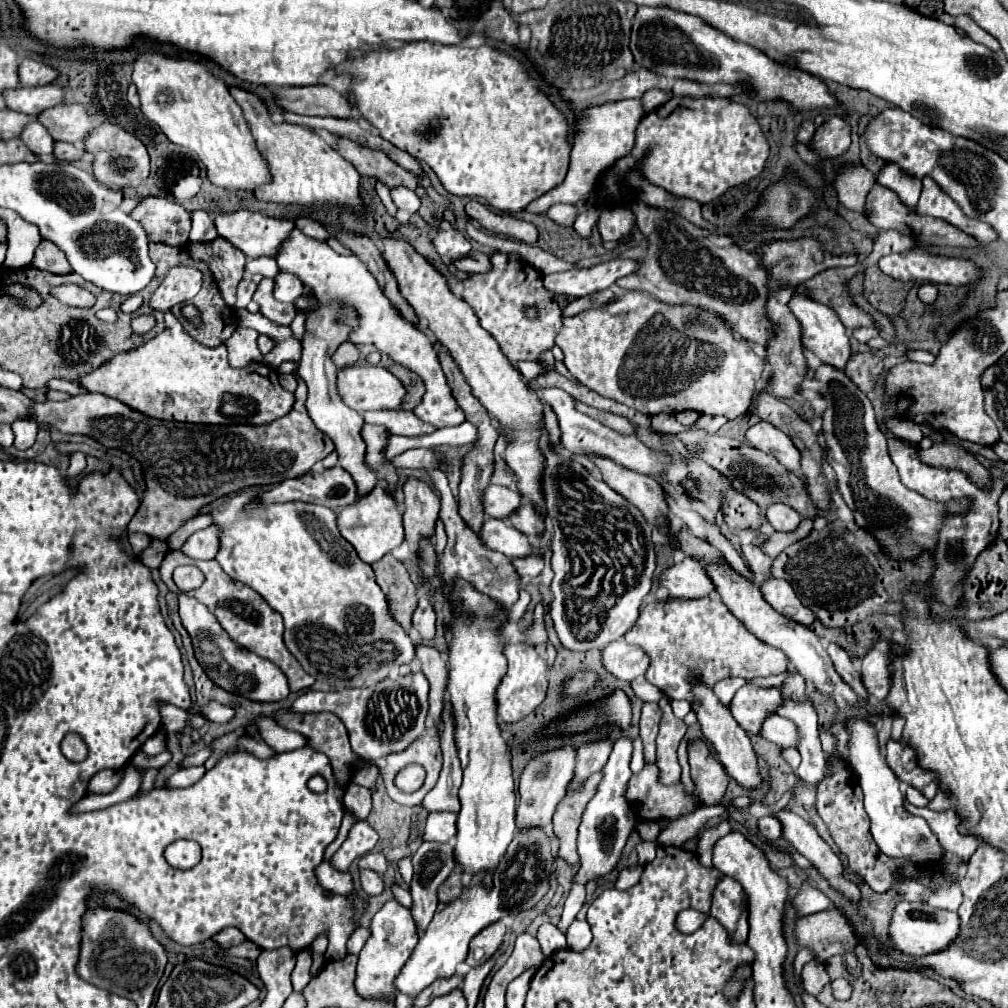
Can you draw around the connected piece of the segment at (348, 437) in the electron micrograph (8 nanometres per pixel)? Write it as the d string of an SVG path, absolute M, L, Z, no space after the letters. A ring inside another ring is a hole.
M304 291L296 301L294 307L304 313L306 323L304 323L304 337L302 337L302 359L298 365L298 375L306 381L308 385L308 413L314 421L314 425L324 431L336 445L336 451L340 455L340 467L344 467L350 475L354 475L354 481L358 485L358 495L368 493L370 487L378 483L378 477L374 469L370 469L364 461L366 453L366 443L362 441L362 435L358 429L362 427L364 419L358 411L350 409L348 405L342 403L342 397L336 391L336 365L332 363L332 355L342 345L348 341L348 335L358 329L358 313L338 301L328 301L322 303L312 291Z

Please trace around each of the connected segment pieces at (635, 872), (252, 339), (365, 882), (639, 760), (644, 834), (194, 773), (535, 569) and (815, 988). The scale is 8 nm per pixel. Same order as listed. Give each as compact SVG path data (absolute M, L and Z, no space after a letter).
M639 864L632 865L622 869L615 883L618 890L627 890L639 883L643 867Z
M238 327L234 331L234 335L226 341L230 365L242 367L242 365L250 365L250 361L262 361L262 353L258 351L258 345L256 345L258 335L260 333L254 329Z
M362 869L360 871L360 881L362 881L362 889L368 893L368 895L380 895L384 891L384 879L380 873L376 871L370 871L370 869Z
M634 739L634 755L632 755L632 763L630 763L630 769L634 773L638 773L640 769L644 767L644 745L642 745L642 739Z
M653 821L643 822L636 828L636 830L644 841L654 841L654 843L658 843L660 829L658 829L657 823Z
M186 767L186 769L180 769L180 771L176 771L174 775L170 775L170 777L166 779L166 787L170 787L170 789L190 787L190 785L194 785L196 781L202 779L204 771L206 771L204 767Z
M528 555L528 557L520 557L520 559L512 559L516 573L520 575L522 583L532 583L534 577L538 577L544 569L544 559L540 555Z
M814 959L814 961L810 961L810 963L804 965L802 985L804 985L806 993L818 995L818 993L824 989L826 983L830 983L830 977L828 977L828 973L826 973L824 963L820 963L820 961Z

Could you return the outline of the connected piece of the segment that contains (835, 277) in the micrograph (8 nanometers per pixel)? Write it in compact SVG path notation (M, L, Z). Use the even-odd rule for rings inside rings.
M842 267L842 269L826 269L812 279L804 281L794 289L794 293L808 295L808 299L818 301L828 305L830 309L836 311L840 321L848 331L856 327L874 327L874 321L870 315L866 315L862 309L858 309L848 291L846 291L846 281L852 279L858 273L858 267Z

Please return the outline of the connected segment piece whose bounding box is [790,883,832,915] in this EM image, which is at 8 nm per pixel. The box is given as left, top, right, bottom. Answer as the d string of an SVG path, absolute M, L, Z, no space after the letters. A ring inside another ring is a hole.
M808 883L802 885L800 893L798 893L790 903L792 903L802 915L810 915L810 913L826 911L826 909L832 905L832 901L830 901L824 893L820 893L818 889L810 887Z

